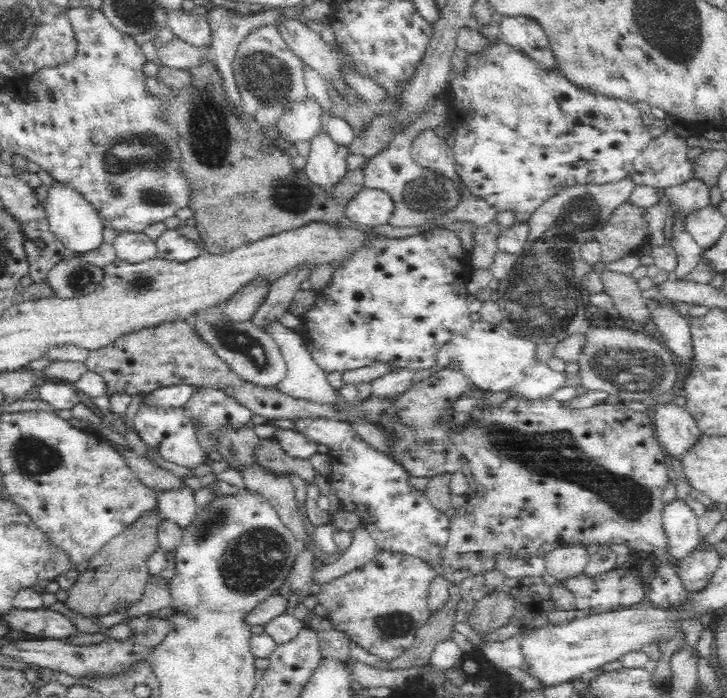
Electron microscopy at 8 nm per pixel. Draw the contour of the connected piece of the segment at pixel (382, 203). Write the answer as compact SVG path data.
M364 187L347 204L345 218L367 227L379 227L389 224L396 204L388 192L378 188Z

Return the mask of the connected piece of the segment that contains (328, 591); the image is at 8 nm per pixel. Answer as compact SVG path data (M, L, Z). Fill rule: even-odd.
M379 550L376 556L359 568L348 572L345 576L332 580L320 588L317 595L318 603L322 605L333 628L344 632L350 641L355 642L364 650L378 656L386 662L396 658L410 647L415 640L418 630L426 626L431 618L427 604L427 597L432 583L437 578L439 570L427 564L421 559L406 555L404 553Z

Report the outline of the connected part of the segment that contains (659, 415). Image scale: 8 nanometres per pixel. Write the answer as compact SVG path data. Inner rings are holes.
M652 403L649 410L655 437L667 455L679 459L686 452L686 448L690 448L701 436L697 420L685 405Z

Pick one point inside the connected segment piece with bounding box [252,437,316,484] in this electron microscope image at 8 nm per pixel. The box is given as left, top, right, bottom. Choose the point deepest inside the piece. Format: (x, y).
(268, 453)

